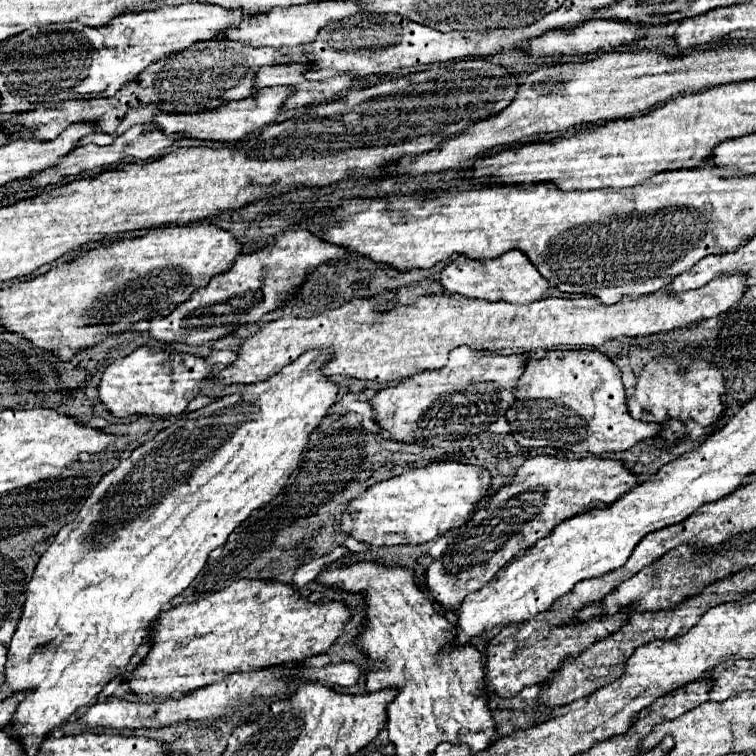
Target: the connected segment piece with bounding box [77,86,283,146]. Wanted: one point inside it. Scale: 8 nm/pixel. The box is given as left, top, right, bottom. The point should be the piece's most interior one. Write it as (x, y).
(224, 125)

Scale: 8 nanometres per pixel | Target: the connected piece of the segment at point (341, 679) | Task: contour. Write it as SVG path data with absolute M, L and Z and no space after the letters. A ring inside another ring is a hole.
M345 662L345 664L331 664L331 684L337 686L353 686L357 684L361 672L359 666L353 662Z

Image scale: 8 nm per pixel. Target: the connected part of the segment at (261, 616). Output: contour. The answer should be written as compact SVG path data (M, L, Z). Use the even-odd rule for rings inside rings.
M237 580L205 600L163 612L151 630L151 648L127 678L133 694L189 694L233 672L285 666L329 650L349 618L343 602L309 602L291 584Z

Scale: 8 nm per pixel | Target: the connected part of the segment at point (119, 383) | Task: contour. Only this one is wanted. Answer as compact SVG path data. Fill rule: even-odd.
M141 346L125 358L115 360L107 366L99 382L99 400L107 406L107 410L117 416L151 416L151 418L167 418L179 416L185 412L187 404L197 396L201 382L213 372L213 366L193 354L183 352L167 352L167 350L151 350L149 346Z

